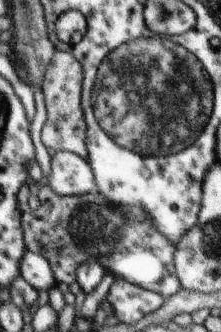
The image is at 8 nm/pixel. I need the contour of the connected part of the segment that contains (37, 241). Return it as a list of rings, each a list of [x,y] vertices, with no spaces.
[[[46,181],[41,183],[37,194],[40,206],[31,210],[30,214],[23,215],[23,230],[26,237],[26,245],[29,251],[42,254],[49,260],[51,268],[58,282],[73,284],[78,282],[78,268],[85,263],[97,261],[101,263],[115,278],[125,279],[144,289],[162,294],[166,299],[176,295],[182,284],[176,268],[175,253],[177,244],[168,239],[154,223],[150,214],[137,206],[114,206],[100,192],[91,192],[84,195],[62,197],[56,193]]]

